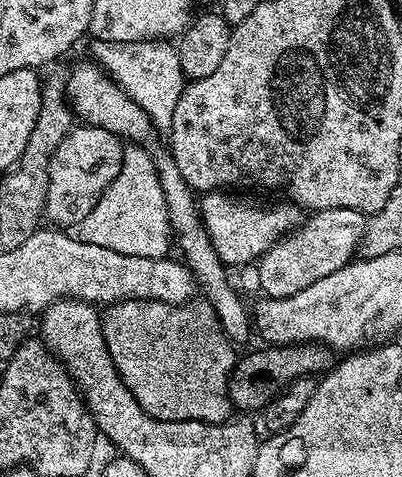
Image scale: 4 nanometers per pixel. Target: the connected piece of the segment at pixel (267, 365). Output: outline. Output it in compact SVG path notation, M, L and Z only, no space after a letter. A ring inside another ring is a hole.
M279 344L261 346L258 352L236 361L229 376L229 402L234 409L242 408L242 413L249 414L252 408L264 409L265 405L295 378L306 374L321 374L334 367L335 356L328 347L319 344Z

